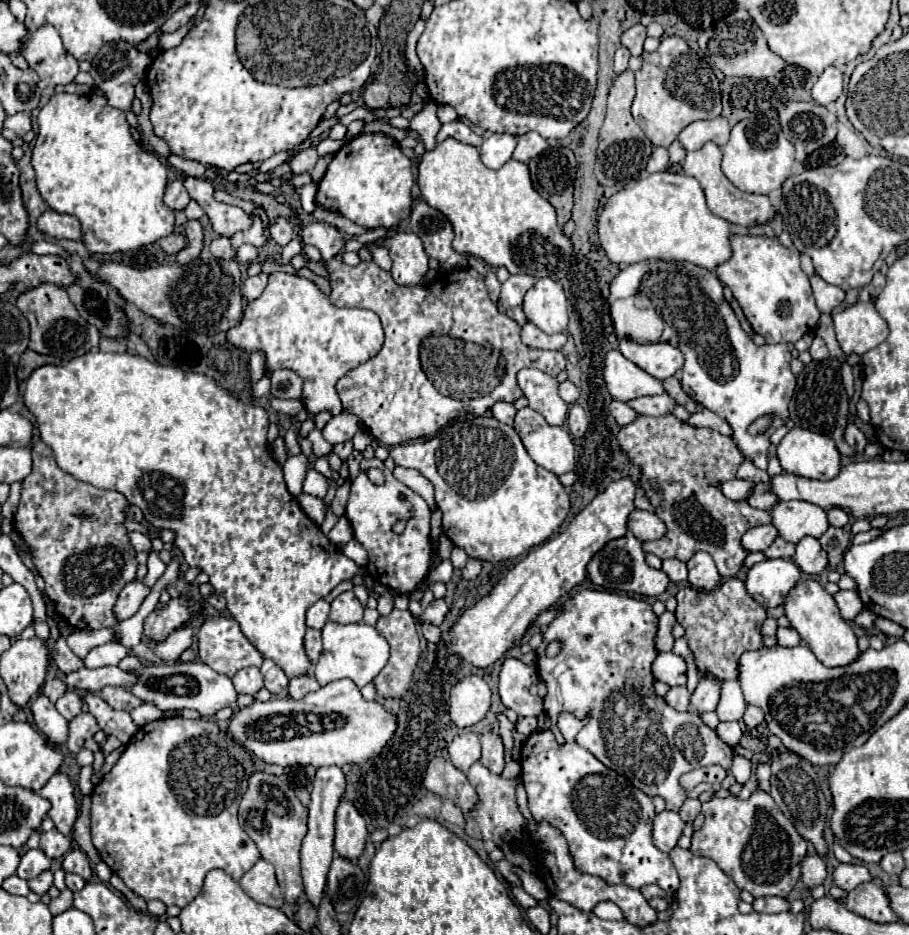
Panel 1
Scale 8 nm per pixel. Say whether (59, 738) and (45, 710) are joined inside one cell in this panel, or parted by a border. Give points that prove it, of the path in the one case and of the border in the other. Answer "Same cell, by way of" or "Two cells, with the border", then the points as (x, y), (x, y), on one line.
Same cell, by way of (52, 723)

